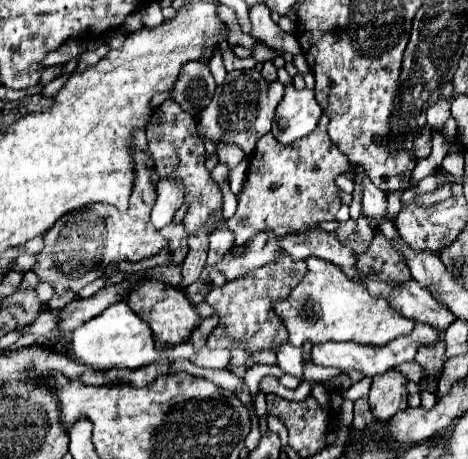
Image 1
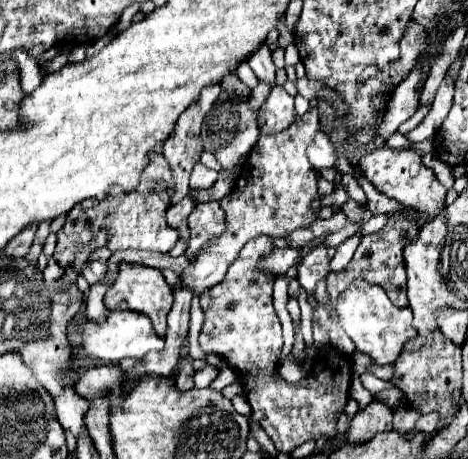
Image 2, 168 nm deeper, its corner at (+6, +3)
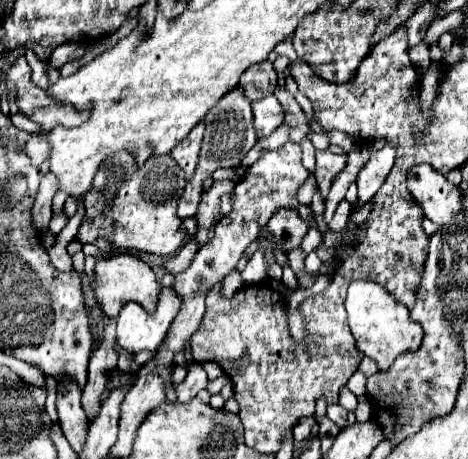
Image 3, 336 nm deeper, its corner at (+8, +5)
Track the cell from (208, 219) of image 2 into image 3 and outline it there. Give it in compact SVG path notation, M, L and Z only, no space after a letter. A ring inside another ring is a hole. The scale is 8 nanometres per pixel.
M186 243L186 245L178 251L178 255L166 259L166 261L162 263L162 267L164 267L168 273L172 273L172 275L178 275L178 273L186 271L188 265L192 263L192 257L196 255L196 249L198 249L196 243Z

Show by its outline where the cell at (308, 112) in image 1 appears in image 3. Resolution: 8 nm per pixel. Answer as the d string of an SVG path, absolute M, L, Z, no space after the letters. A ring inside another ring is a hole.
M274 95L252 101L252 111L254 111L254 127L256 127L258 137L270 135L284 121L282 105L278 103L278 99Z

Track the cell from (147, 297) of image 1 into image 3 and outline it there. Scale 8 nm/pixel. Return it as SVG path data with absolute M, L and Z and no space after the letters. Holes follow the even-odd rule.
M118 253L110 259L100 259L94 269L94 287L92 289L94 289L96 301L106 317L118 317L118 311L130 301L136 301L144 309L152 311L152 309L156 309L156 301L158 301L158 293L160 293L160 285L156 281L154 271L144 261L140 261L138 257L128 255L128 253Z

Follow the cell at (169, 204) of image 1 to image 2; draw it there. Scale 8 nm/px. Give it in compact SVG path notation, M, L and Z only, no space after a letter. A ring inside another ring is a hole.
M216 83L214 87L212 87L212 85L204 87L202 93L200 93L198 103L192 103L192 105L180 115L180 119L178 119L178 123L176 123L176 131L174 131L174 133L168 137L168 141L164 143L162 155L164 155L164 159L168 161L170 171L172 171L172 177L174 177L174 195L172 195L172 199L170 199L170 205L174 205L174 203L178 203L180 199L184 199L184 197L188 195L188 191L190 191L190 187L188 187L190 171L192 171L192 167L198 163L200 153L202 153L200 125L202 125L202 119L206 117L206 113L210 111L210 107L214 105L214 101L218 99L218 95L220 95L220 83Z

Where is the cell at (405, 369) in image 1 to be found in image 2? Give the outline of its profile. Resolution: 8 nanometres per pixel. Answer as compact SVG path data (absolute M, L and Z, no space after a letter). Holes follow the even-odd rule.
M374 364L370 368L370 372L383 381L390 381L394 374L394 364L384 366Z

